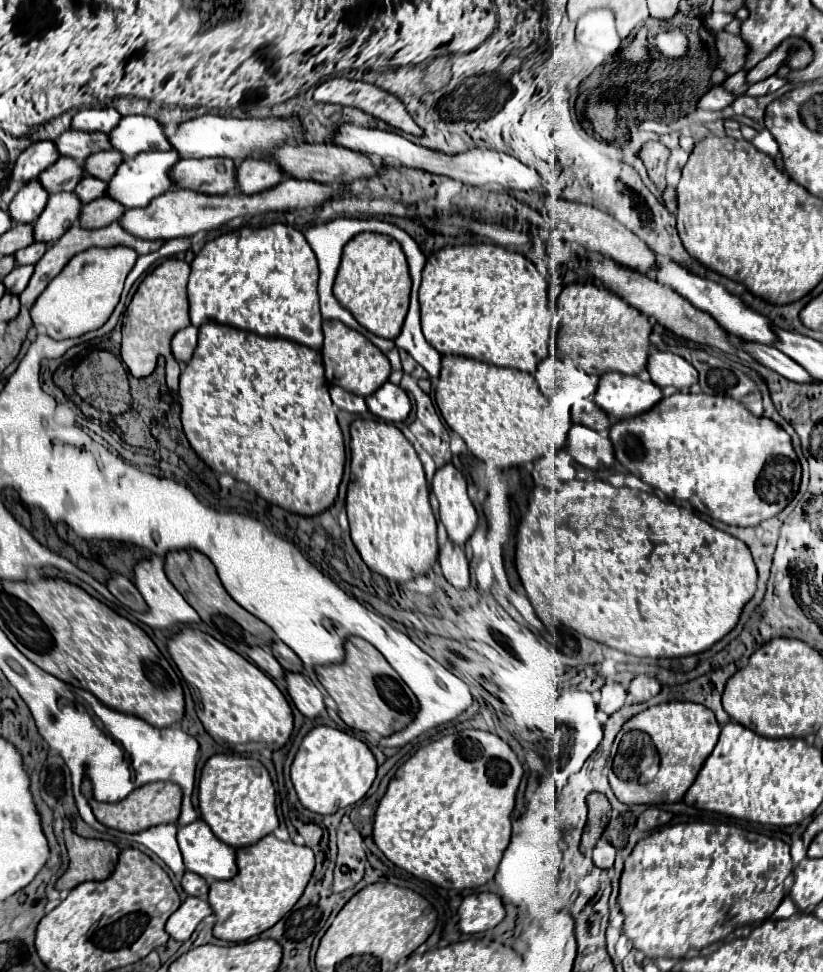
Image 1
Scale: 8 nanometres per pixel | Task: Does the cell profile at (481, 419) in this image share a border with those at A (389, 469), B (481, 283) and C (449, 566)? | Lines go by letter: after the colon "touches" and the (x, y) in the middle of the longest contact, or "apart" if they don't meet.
A: apart
B: touches (488, 363)
C: apart

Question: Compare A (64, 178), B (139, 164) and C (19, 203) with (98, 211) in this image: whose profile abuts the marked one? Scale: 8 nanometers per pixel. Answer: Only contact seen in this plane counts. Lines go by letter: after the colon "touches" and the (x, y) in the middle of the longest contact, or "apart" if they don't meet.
A: apart
B: touches (117, 201)
C: apart

